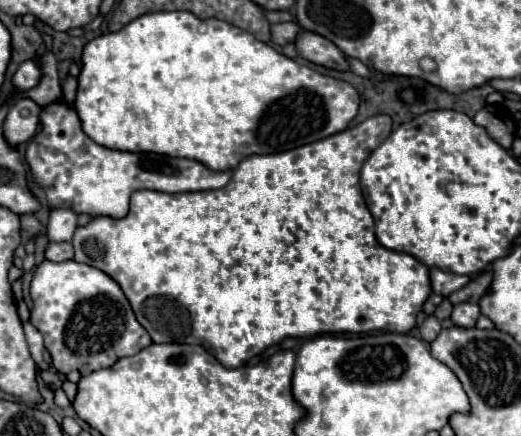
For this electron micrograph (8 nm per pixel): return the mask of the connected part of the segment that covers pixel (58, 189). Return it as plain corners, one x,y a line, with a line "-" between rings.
52,102
40,112
40,130
26,146
26,164
34,182
44,190
48,206
70,208
76,214
124,218
130,196
136,190
152,188
160,192
196,192
226,186
232,172
214,172
188,158
170,158
150,152
110,150
88,138
80,126
74,104

